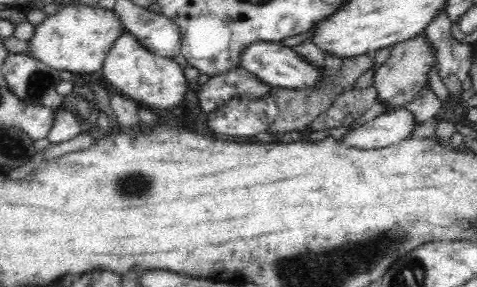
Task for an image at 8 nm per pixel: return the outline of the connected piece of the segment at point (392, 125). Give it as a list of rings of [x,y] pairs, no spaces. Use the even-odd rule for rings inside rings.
[[[401,108],[391,113],[382,113],[362,126],[349,130],[340,143],[347,148],[357,150],[380,150],[387,146],[398,144],[408,139],[408,134],[414,128],[414,116],[408,110]]]

